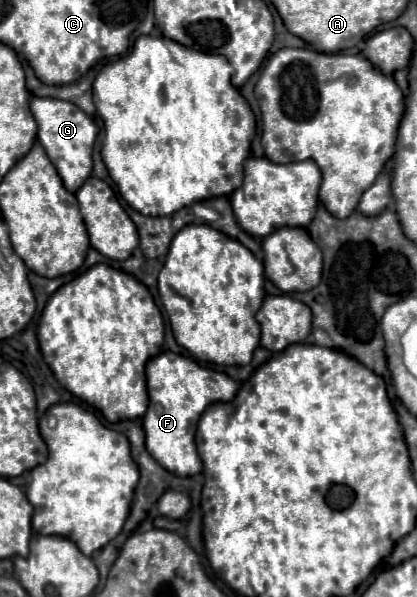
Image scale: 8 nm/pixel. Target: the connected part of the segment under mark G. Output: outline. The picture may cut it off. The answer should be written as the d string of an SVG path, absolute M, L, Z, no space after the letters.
M32 97L30 111L38 123L38 141L46 149L50 161L58 169L58 175L64 181L64 187L72 193L82 187L82 183L92 173L92 145L98 135L98 129L90 115L70 101L52 99L52 97Z

